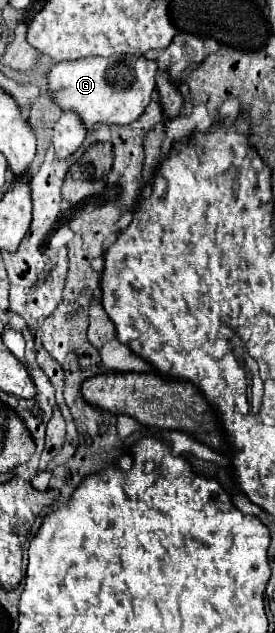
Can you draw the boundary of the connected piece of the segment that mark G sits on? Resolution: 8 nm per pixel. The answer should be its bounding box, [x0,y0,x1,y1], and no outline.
[48,55,158,131]

